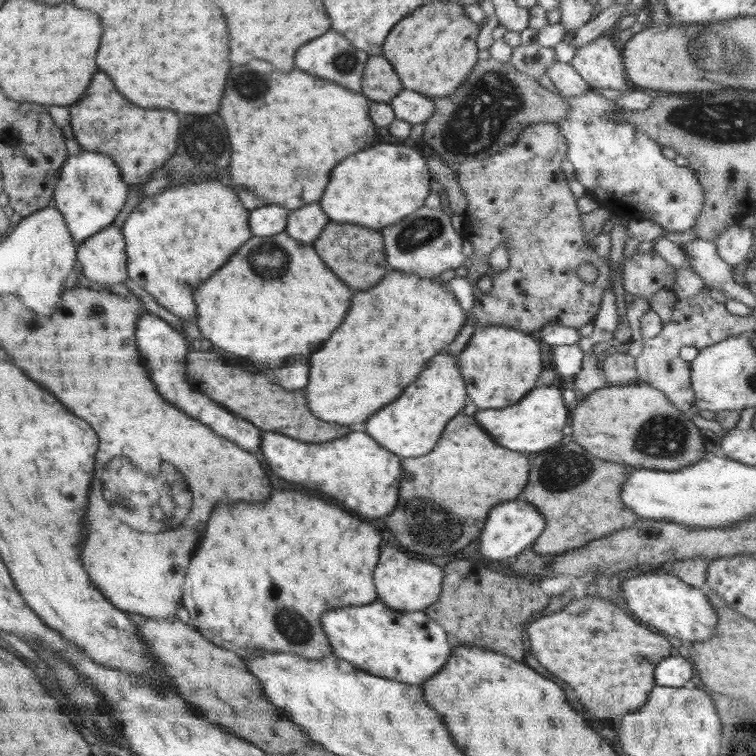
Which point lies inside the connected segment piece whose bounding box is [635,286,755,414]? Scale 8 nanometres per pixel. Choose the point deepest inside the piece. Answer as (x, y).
(700, 321)

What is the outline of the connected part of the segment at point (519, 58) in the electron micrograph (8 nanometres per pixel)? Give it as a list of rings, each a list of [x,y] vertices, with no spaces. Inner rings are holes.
[[[536,42],[513,48],[512,63],[514,68],[526,75],[539,80],[542,74],[548,72],[548,67],[558,61],[554,47],[546,48]]]

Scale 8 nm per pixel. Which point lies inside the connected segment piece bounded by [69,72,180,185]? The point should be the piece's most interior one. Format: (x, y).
(139, 139)

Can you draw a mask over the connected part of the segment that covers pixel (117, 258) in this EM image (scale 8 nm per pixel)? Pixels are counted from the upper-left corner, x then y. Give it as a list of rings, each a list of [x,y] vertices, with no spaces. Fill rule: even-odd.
[[[112,224],[88,237],[84,243],[77,247],[77,262],[82,266],[80,276],[83,282],[94,281],[104,286],[126,282],[128,260],[121,228]]]

